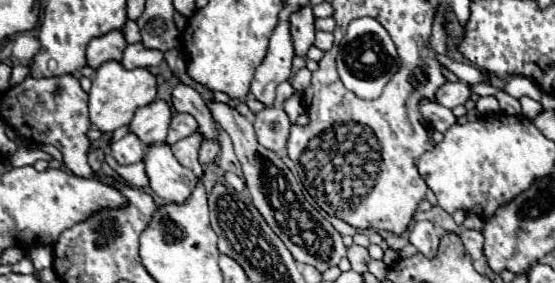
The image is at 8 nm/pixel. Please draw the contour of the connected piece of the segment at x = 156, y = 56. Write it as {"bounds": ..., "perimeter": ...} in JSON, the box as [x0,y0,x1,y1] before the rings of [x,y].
{"bounds":[123,43,163,69],"perimeter":[[[133,43],[127,47],[127,53],[123,55],[123,67],[135,69],[135,67],[153,67],[163,61],[163,53],[155,49],[143,47],[143,43]]]}

